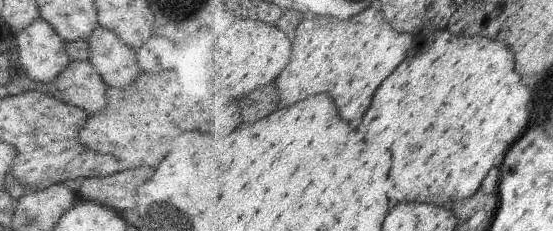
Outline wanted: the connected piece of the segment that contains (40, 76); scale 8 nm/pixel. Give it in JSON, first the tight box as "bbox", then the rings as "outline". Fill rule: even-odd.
{"bbox":[16,18,70,82],"outline":[[[42,18],[16,32],[20,69],[34,81],[53,82],[70,63],[66,42]]]}

